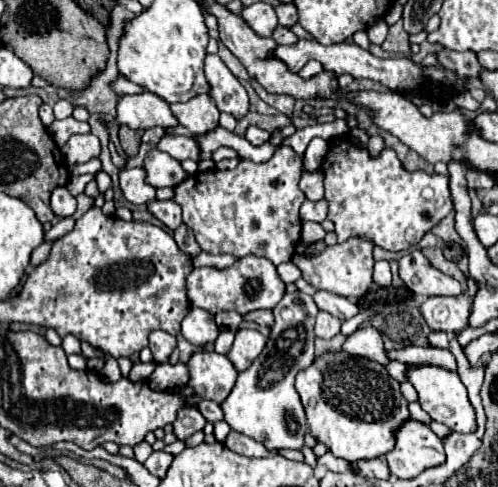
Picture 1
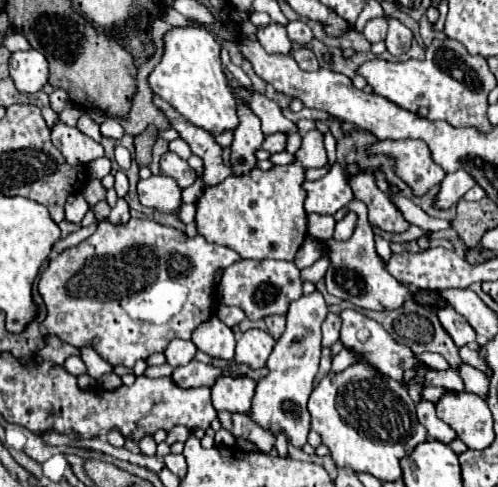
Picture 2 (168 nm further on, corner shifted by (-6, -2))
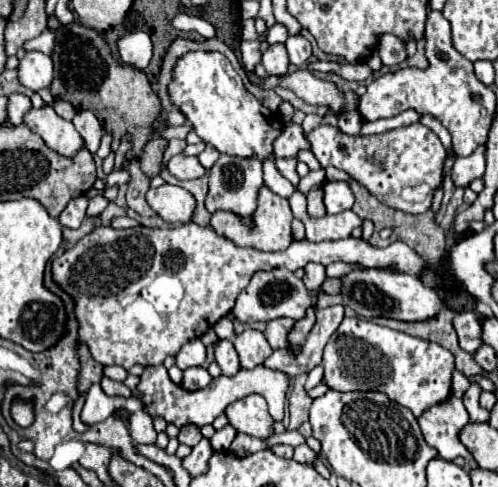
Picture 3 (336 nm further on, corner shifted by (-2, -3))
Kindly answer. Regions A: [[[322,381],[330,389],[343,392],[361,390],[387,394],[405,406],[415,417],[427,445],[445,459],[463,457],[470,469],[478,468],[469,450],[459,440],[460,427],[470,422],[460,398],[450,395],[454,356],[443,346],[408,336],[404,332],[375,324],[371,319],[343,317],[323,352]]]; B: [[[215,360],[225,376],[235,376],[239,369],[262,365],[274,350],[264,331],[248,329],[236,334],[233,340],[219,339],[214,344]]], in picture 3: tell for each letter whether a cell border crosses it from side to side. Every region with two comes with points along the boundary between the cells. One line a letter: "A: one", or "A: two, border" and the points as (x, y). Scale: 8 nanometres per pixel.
A: two, border (449, 394), (445, 399), (431, 405), (417, 416)
B: two, border (232, 340), (237, 354), (241, 368)

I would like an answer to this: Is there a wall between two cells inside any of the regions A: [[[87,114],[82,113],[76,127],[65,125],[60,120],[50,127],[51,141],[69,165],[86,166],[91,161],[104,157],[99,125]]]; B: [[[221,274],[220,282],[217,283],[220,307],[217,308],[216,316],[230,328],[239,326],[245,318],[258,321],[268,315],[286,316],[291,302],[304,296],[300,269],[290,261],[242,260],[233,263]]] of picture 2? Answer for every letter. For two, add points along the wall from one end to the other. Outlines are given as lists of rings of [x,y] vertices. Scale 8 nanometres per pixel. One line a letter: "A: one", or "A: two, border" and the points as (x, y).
A: two, border (76, 125), (82, 132), (99, 142)
B: two, border (220, 305), (238, 306), (246, 317)

